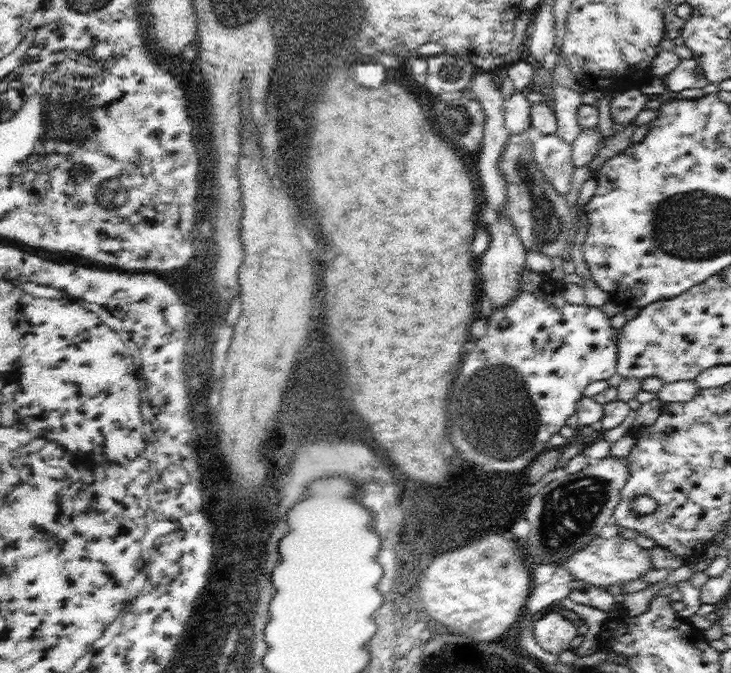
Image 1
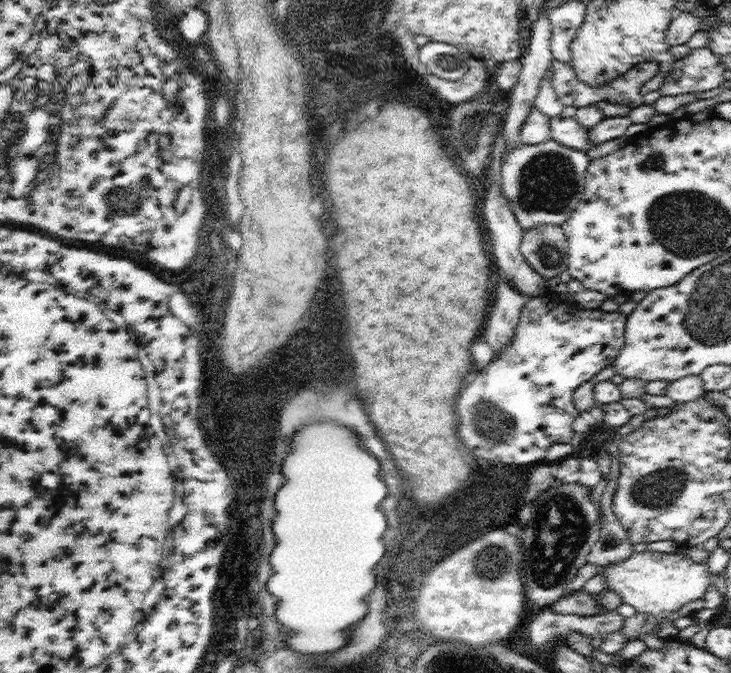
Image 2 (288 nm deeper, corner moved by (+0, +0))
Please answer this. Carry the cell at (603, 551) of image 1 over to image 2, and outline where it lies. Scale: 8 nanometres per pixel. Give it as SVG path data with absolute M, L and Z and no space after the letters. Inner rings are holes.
M649 550L633 552L625 560L597 566L595 576L601 576L605 580L607 590L613 590L621 598L621 604L633 606L637 612L649 612L651 616L657 616L659 628L661 628L657 634L659 640L669 638L669 636L673 638L679 634L673 622L667 620L665 616L671 616L683 604L701 598L705 588L713 584L713 580L707 574L705 564L695 564L683 558L679 552L675 554L659 554L659 552L649 552Z

